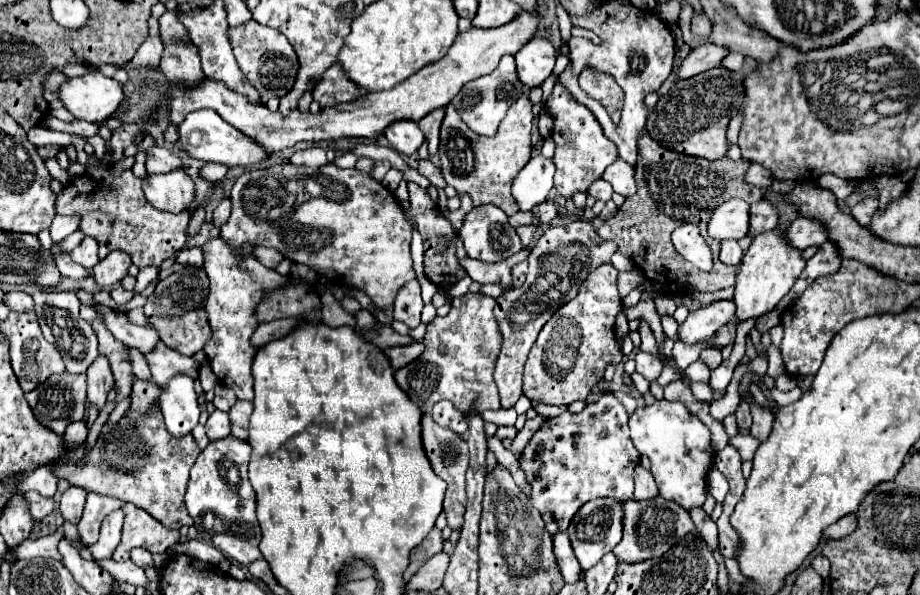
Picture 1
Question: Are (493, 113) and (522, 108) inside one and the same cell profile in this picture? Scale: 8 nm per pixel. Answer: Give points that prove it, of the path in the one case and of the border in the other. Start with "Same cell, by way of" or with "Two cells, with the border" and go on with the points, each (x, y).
Two cells, with the border (496, 133), (504, 116), (507, 114), (508, 108), (510, 108), (512, 102), (520, 98), (524, 89)

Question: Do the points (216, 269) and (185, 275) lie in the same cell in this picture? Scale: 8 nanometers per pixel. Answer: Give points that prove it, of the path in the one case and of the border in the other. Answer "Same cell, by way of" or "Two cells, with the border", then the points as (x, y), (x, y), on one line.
Two cells, with the border (203, 266), (210, 279), (211, 294), (207, 299), (207, 313), (209, 319), (211, 319), (212, 326)

